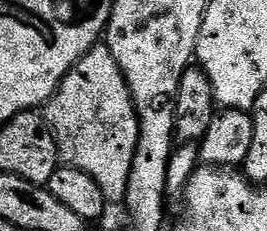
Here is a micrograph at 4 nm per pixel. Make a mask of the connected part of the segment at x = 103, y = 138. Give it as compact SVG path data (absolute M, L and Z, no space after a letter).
M104 43L79 59L76 68L44 106L44 116L58 144L61 164L71 165L100 183L107 202L125 202L132 161L138 147L138 112L128 83Z

